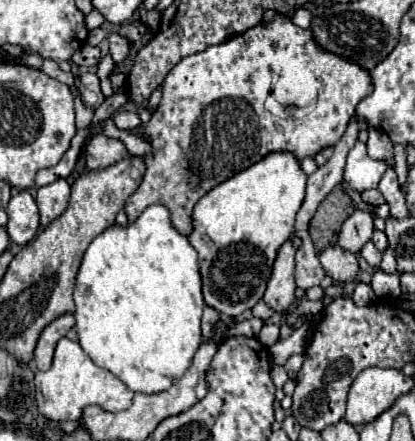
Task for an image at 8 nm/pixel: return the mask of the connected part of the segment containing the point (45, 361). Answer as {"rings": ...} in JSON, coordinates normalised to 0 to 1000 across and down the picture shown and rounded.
{"rings":[[[159,710],[149,719],[140,719],[135,728],[125,728],[96,760],[92,769],[92,782],[87,782],[87,796],[82,796],[82,828],[96,837],[96,841],[111,841],[120,837],[125,828],[125,805],[130,805],[130,787],[135,778],[159,764],[159,755],[178,741],[178,714]]]}

